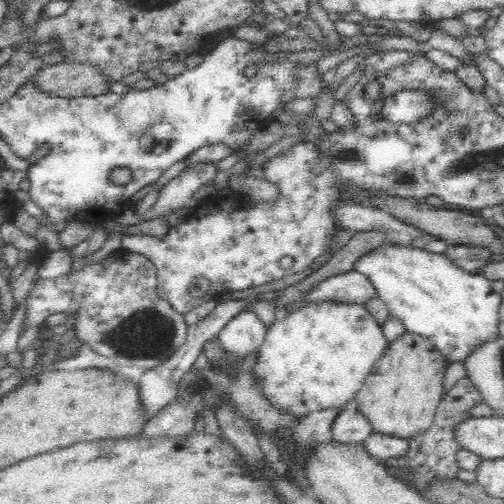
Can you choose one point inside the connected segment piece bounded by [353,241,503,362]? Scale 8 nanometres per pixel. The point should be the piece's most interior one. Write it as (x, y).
(457, 310)

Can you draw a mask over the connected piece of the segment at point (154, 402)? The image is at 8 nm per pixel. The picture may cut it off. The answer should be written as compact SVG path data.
M246 296L246 298L222 300L208 313L208 316L202 317L199 321L188 325L184 344L168 360L164 360L154 368L142 373L142 376L139 378L138 387L140 387L142 409L144 409L144 413L148 415L148 418L153 417L160 409L163 409L175 399L180 379L196 362L198 356L203 351L203 344L214 335L217 335L224 328L224 325L228 324L236 314L244 310L246 304L248 304L248 298Z

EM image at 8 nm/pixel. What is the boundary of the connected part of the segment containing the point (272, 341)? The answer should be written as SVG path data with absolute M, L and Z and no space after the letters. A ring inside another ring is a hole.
M326 299L308 303L267 326L264 342L259 346L259 360L252 364L258 377L258 387L266 399L280 411L303 417L323 408L342 410L346 403L356 398L364 381L386 350L386 337L376 318L368 312L364 303L344 303Z

